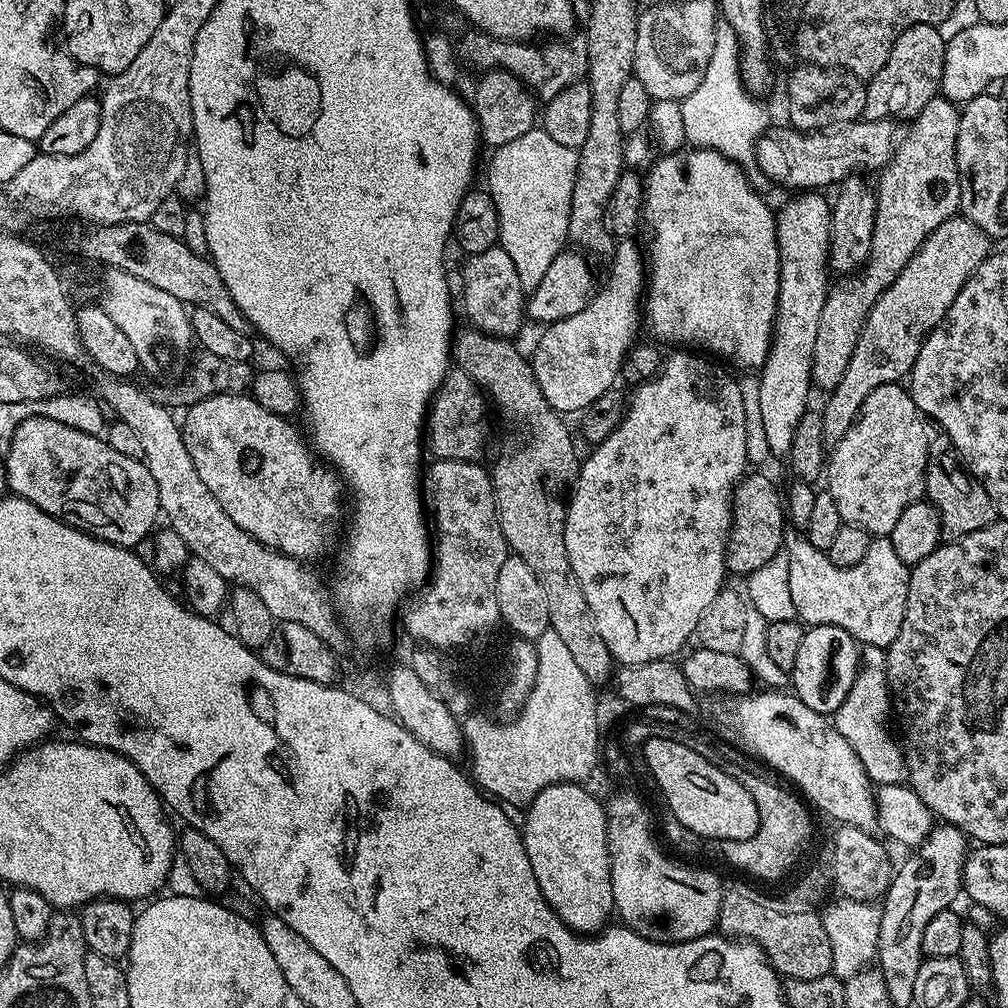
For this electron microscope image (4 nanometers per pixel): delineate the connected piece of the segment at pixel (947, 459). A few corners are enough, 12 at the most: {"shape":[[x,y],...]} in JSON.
{"shape":[[929,451],[928,503],[948,538],[982,530],[996,507],[957,453]]}

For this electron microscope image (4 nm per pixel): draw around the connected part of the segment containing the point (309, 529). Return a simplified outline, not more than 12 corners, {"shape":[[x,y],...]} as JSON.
{"shape":[[251,394],[187,405],[186,454],[234,526],[309,562],[346,485]]}

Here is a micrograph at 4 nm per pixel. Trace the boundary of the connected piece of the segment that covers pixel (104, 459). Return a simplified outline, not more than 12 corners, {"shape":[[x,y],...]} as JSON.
{"shape":[[56,419],[22,421],[8,489],[120,547],[161,513],[143,461]]}

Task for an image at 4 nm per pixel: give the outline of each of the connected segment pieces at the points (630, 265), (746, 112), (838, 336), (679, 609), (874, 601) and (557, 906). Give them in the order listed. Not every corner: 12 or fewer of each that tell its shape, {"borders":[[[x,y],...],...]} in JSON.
{"borders":[[[624,238],[604,285],[530,352],[550,406],[578,414],[637,343],[646,256]],[[717,27],[698,90],[680,101],[687,143],[736,164],[767,110],[740,80],[734,30]],[[937,94],[875,181],[872,249],[828,289],[812,382],[838,386],[876,299],[960,212]],[[676,350],[583,457],[564,541],[613,661],[691,641],[750,464]],[[788,526],[790,598],[805,625],[887,650],[912,577],[891,539],[839,568]],[[546,786],[522,820],[538,890],[566,927],[613,919],[605,805]]]}

